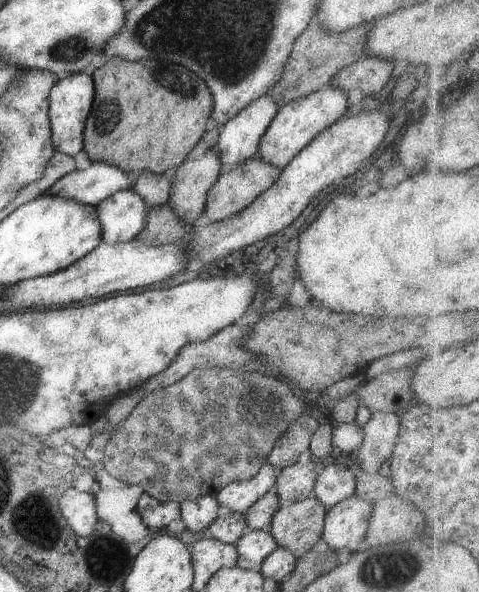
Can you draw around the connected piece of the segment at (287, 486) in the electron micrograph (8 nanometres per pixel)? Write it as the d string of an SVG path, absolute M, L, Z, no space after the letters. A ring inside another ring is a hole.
M296 461L280 470L275 483L277 498L281 502L296 502L311 494L316 480L312 465L312 462L300 464Z

